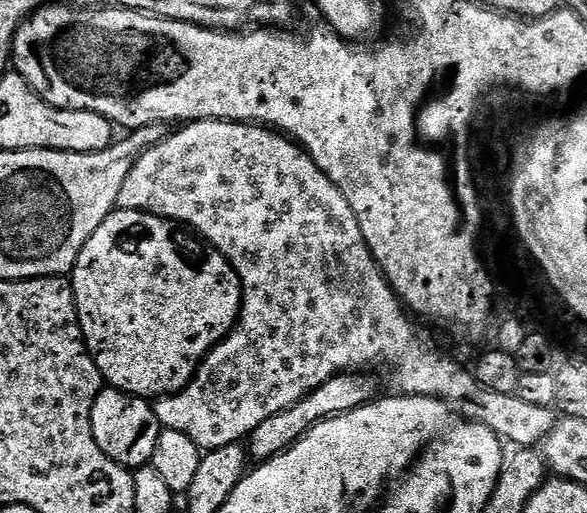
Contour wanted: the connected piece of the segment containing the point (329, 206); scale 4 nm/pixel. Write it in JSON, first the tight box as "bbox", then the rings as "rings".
{"bbox":[117,119,559,452],"rings":[[[198,119],[184,124],[177,130],[181,131],[175,132],[174,135],[166,134],[161,142],[154,143],[137,158],[135,165],[127,173],[127,181],[123,181],[123,189],[117,198],[117,207],[127,211],[150,211],[153,215],[162,215],[164,219],[176,221],[192,229],[208,246],[217,248],[233,266],[241,282],[241,314],[238,315],[233,330],[220,343],[216,343],[209,350],[209,354],[201,360],[197,372],[193,374],[193,380],[176,395],[160,396],[153,403],[153,411],[157,415],[157,420],[161,422],[162,428],[170,427],[179,433],[187,433],[187,437],[191,437],[191,441],[195,441],[195,445],[200,447],[202,452],[214,451],[231,443],[241,443],[263,420],[290,406],[306,389],[318,387],[333,375],[349,373],[359,368],[369,369],[365,367],[377,362],[389,367],[390,373],[393,374],[393,383],[397,386],[394,388],[398,392],[439,398],[448,403],[457,414],[487,425],[497,434],[498,440],[505,442],[506,439],[507,442],[513,443],[509,445],[518,445],[522,448],[540,444],[545,439],[559,418],[558,412],[553,407],[535,405],[534,402],[525,401],[517,394],[499,393],[483,385],[470,368],[468,371],[463,364],[456,363],[451,356],[444,355],[441,351],[436,351],[431,344],[424,343],[417,336],[412,323],[414,320],[407,314],[399,296],[385,280],[381,267],[373,260],[373,254],[369,252],[369,246],[365,244],[365,238],[359,229],[359,221],[355,221],[355,213],[351,205],[347,205],[347,197],[343,197],[341,190],[323,174],[319,165],[315,165],[315,161],[302,147],[294,143],[292,139],[264,125],[235,123],[227,119]]]}

